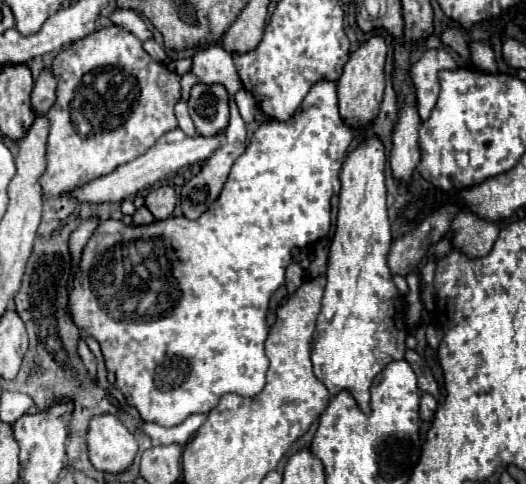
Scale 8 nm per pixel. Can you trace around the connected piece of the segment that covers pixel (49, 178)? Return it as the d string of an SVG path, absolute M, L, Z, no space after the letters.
M103 27L85 39L71 43L53 59L51 71L57 75L57 101L47 111L51 123L45 153L47 169L39 179L43 195L67 195L73 191L73 187L81 187L101 175L115 171L119 165L125 165L143 155L161 135L177 127L173 107L181 99L179 75L169 73L165 65L151 59L141 47L141 41L123 27Z

